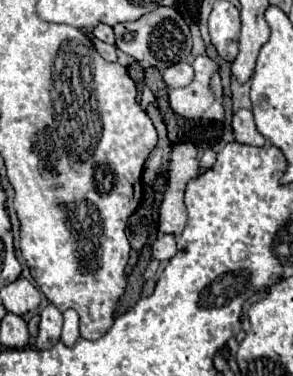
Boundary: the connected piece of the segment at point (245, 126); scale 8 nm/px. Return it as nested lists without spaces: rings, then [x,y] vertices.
[[[250,109],[236,111],[234,119],[232,119],[232,127],[234,127],[236,141],[248,143],[248,145],[256,145],[256,147],[266,145],[266,139],[260,135],[260,131],[254,125],[254,115],[252,115]]]

